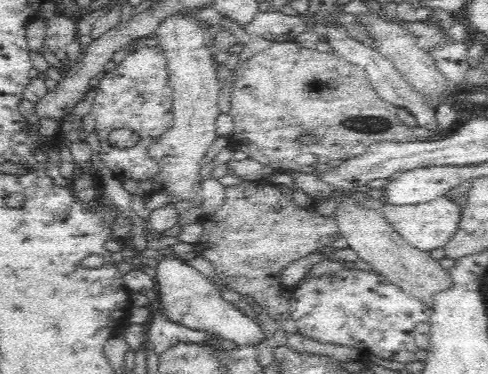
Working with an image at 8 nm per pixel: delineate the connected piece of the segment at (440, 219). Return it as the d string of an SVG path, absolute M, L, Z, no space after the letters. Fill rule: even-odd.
M435 198L426 204L396 206L385 203L381 210L390 226L412 246L430 252L442 248L454 236L461 219L461 210L452 198Z

